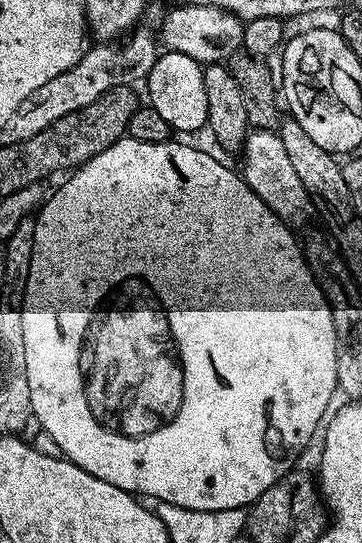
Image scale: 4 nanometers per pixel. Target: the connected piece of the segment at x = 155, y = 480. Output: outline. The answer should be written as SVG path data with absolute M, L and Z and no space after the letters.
M124 137L109 145L107 151L97 153L82 167L72 170L67 179L55 192L46 196L45 202L38 208L35 219L35 240L33 241L33 285L28 286L23 293L21 304L21 329L25 337L25 373L29 377L29 401L34 422L43 426L43 431L56 443L58 454L76 463L85 473L93 477L101 477L101 481L109 481L109 485L117 485L117 489L125 489L130 495L146 497L151 501L171 502L184 509L193 510L225 510L238 507L250 508L251 504L265 493L283 475L296 466L299 454L311 443L311 438L324 426L329 412L332 410L331 398L336 397L339 391L337 381L337 361L341 352L341 336L336 327L333 327L333 313L325 301L319 288L315 274L303 259L303 248L300 240L295 240L291 231L283 231L284 224L276 220L274 213L249 189L238 170L230 171L227 167L219 167L219 163L207 151L198 151L187 143L168 141L159 144L149 144L146 141L137 141Z

